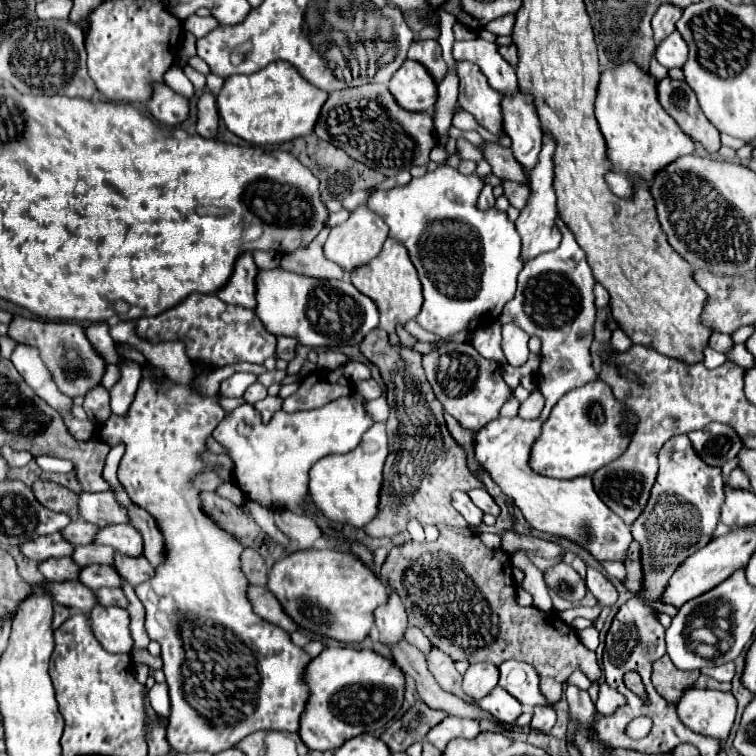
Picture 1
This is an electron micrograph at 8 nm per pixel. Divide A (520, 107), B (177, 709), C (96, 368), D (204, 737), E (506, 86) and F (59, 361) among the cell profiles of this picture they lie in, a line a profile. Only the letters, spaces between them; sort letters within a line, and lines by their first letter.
A
B D
C F
E

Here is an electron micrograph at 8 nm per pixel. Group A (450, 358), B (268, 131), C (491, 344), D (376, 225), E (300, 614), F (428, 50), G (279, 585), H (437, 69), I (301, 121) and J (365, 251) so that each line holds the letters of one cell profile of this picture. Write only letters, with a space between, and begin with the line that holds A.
A
B I
C
D J
E G
F H

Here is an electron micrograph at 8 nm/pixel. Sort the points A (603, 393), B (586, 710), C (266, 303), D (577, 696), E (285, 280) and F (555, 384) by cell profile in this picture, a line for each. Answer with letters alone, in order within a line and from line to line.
A
B D
C E
F

